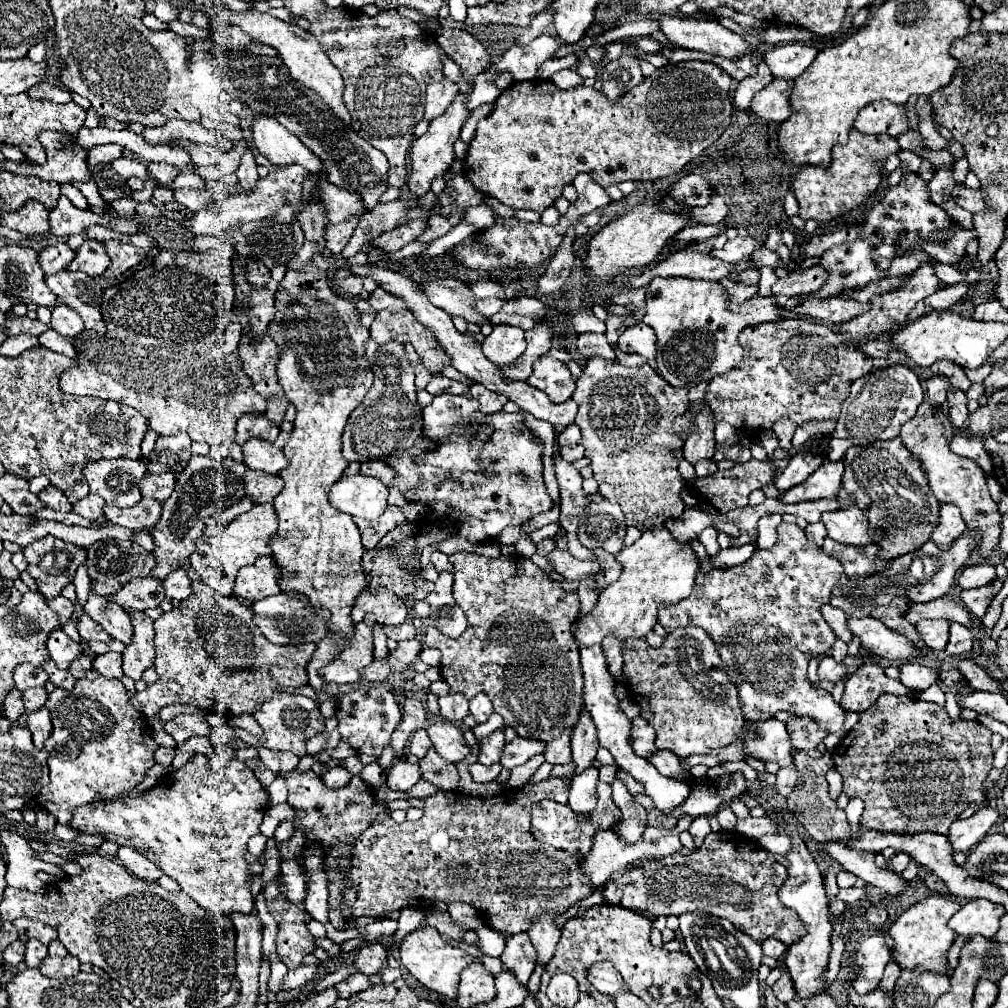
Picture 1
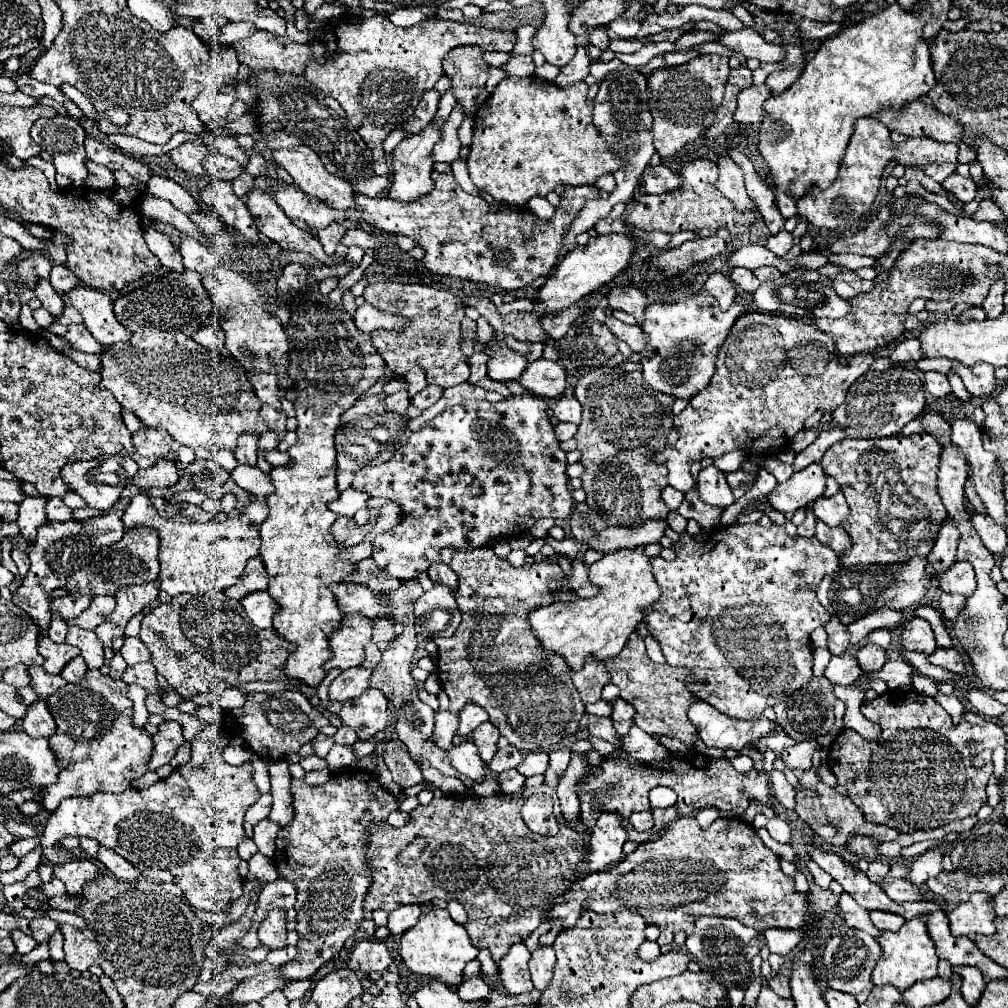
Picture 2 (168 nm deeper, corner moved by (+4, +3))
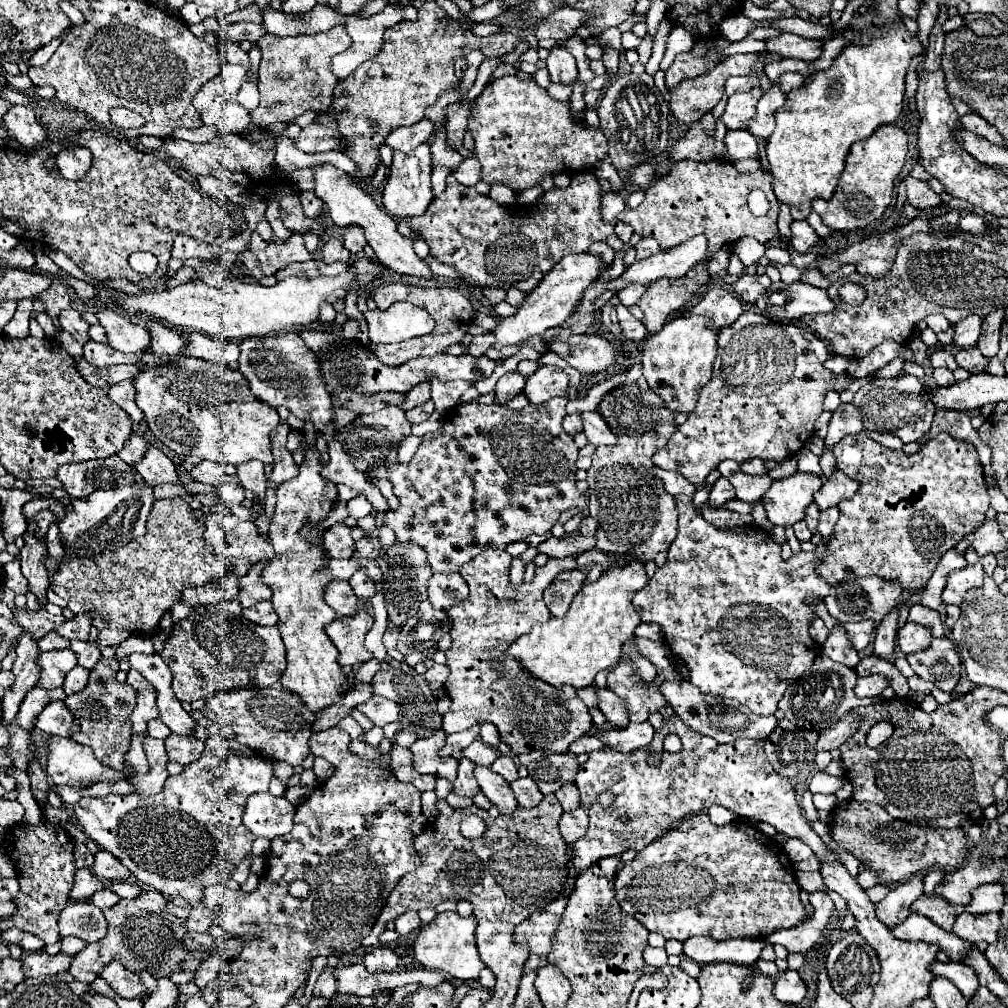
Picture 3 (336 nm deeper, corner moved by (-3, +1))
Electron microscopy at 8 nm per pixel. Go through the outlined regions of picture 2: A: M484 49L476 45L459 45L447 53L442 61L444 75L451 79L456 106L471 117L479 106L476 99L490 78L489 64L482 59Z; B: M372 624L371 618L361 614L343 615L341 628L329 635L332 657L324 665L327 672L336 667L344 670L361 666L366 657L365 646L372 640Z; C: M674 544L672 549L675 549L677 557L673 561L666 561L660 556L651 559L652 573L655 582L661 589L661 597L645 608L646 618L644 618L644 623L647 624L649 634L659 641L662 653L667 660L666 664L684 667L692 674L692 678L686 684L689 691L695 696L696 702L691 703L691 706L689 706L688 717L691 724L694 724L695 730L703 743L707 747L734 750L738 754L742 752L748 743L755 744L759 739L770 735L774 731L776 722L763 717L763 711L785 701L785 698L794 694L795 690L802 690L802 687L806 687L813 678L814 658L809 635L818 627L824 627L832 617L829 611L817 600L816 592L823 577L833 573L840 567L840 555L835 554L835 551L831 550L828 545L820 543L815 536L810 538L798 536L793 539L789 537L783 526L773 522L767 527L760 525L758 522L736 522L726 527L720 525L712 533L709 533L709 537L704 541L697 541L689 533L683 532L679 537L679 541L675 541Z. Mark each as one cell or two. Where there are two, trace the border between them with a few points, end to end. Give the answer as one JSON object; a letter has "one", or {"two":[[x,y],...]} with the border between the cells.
{"A":"one","B":"one","C":{"two":[[696,698],[705,700],[717,710],[730,717],[745,720],[761,716]]}}

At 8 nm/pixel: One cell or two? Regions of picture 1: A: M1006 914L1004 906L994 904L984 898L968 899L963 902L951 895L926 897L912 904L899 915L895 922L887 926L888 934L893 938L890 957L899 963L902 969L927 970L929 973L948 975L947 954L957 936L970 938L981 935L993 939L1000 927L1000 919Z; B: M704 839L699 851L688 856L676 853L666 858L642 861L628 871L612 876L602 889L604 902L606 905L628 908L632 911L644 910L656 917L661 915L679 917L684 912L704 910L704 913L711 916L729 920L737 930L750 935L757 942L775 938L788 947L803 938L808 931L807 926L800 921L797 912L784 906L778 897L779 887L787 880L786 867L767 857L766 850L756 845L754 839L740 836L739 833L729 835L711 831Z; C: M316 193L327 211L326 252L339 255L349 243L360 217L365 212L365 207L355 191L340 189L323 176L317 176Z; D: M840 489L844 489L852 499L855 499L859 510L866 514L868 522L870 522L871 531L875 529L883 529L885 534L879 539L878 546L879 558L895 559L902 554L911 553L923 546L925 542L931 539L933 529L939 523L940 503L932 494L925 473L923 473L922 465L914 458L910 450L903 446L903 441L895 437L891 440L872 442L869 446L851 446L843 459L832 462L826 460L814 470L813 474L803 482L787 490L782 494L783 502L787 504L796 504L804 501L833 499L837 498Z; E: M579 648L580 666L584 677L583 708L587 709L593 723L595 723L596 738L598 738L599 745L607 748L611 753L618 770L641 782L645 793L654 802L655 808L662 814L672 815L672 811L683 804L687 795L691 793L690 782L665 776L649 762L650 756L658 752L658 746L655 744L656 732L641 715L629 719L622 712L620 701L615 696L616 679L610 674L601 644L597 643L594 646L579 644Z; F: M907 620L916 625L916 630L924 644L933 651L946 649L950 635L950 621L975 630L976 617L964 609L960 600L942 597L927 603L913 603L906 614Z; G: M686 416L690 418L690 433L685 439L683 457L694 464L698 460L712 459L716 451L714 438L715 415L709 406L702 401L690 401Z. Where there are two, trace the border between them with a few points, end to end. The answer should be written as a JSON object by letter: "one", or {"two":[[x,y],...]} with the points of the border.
{"A":{"two":[[963,902],[947,923],[957,935]]},"B":"one","C":{"two":[[359,217],[354,214],[343,221],[328,223]]},"D":{"two":[[842,459],[842,474],[842,488]]},"E":{"two":[[631,719],[631,748],[641,757],[648,759]]},"F":{"two":[[949,621],[946,618],[926,618],[920,619],[915,624]]},"G":"one"}

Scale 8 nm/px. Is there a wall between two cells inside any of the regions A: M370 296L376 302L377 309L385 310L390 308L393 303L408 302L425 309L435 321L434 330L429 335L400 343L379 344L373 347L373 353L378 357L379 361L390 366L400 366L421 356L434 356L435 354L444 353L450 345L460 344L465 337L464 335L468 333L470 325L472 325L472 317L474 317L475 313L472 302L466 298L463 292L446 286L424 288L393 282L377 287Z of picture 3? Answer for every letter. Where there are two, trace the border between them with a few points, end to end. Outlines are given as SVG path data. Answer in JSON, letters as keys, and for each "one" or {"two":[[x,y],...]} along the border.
{"A":"one"}

